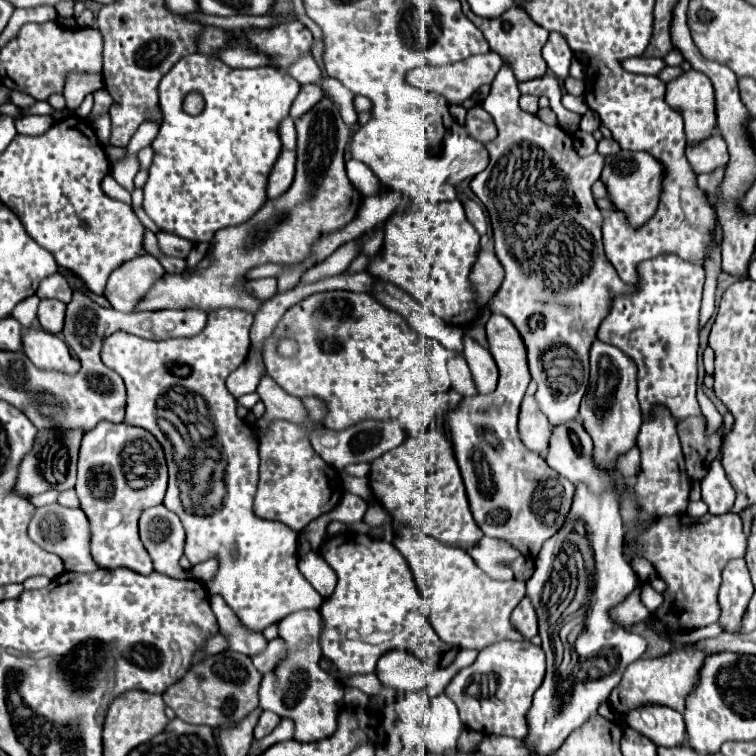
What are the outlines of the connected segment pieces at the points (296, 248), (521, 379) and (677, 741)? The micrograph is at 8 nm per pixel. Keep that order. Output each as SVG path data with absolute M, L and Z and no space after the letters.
M324 98L320 100L320 104L316 104L316 108L312 108L312 112L304 114L304 118L296 120L296 130L298 130L298 162L296 162L296 182L292 184L292 188L276 198L276 200L268 200L260 212L256 212L248 222L240 224L240 226L230 226L230 228L222 228L216 232L216 236L212 238L212 246L208 248L206 258L190 268L184 270L180 274L164 274L148 292L148 296L144 296L144 300L140 302L140 310L162 310L162 308L176 308L176 310L184 310L184 308L198 308L204 310L206 314L222 310L222 308L230 308L230 310L246 310L250 314L256 314L260 310L260 304L264 304L260 298L256 298L254 294L248 292L246 288L246 272L260 266L260 264L290 264L290 262L302 262L312 254L312 246L316 244L316 240L324 234L342 230L344 226L348 226L362 204L362 194L352 186L352 182L346 176L346 168L344 168L344 152L346 152L346 144L350 140L350 130L344 124L338 106Z
M492 313L486 324L490 354L500 370L498 388L490 396L470 396L452 410L444 422L456 444L456 460L466 484L472 516L486 536L498 536L510 542L526 558L536 558L542 544L554 536L572 508L574 484L556 474L544 458L524 448L518 438L518 410L532 380L528 370L528 352L514 324Z
M640 708L640 712L626 716L626 722L630 728L650 738L656 746L672 748L686 744L684 716L670 708Z

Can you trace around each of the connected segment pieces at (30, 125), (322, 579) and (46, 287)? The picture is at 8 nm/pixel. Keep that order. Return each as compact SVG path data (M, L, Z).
M22 116L22 118L16 118L14 124L18 134L36 136L36 134L44 134L54 124L54 118L52 116Z
M315 550L299 557L298 568L302 575L312 584L316 591L325 598L330 596L336 587L336 572L328 568L328 562Z
M52 274L50 280L42 280L36 294L40 298L58 298L58 300L68 304L68 300L72 298L72 288L62 274Z

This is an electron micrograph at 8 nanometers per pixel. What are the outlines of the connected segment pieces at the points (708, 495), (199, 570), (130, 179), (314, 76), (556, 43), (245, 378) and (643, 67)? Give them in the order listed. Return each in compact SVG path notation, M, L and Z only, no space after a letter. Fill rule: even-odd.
M720 456L710 464L706 478L702 480L702 500L708 504L708 512L724 514L730 512L736 500L736 492L724 474Z
M212 558L194 566L194 578L200 582L210 582L216 576L216 572L218 572L218 558Z
M128 152L128 160L120 160L120 162L114 162L112 168L110 168L114 180L124 186L128 192L134 190L134 176L138 172L138 164L136 160L132 160L132 152Z
M304 56L298 64L294 64L288 70L300 84L320 84L322 78L322 70L318 68L318 64L314 62L312 56Z
M550 32L550 38L542 48L542 56L544 56L548 68L556 76L560 76L560 78L570 76L570 62L572 62L574 54L568 48L568 42L564 40L564 36L560 32Z
M250 354L248 360L236 368L226 379L226 386L230 390L230 394L234 394L236 398L248 392L254 392L258 386L258 380L264 372L264 364L260 354Z
M632 58L632 60L624 60L624 68L634 74L658 76L666 68L666 62L662 58Z

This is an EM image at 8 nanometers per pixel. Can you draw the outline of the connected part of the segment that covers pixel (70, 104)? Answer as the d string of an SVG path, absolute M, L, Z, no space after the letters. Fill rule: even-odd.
M72 74L66 80L64 88L64 98L66 98L66 108L76 110L84 96L90 92L96 92L102 88L102 76L100 74Z

